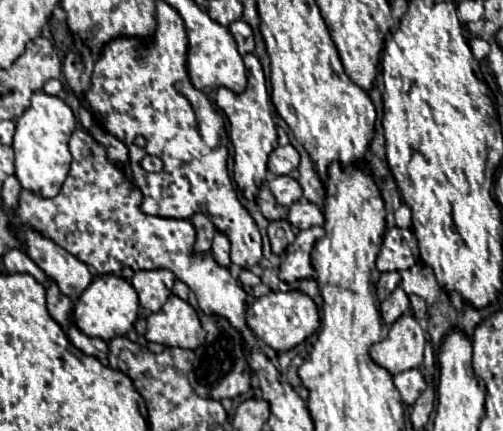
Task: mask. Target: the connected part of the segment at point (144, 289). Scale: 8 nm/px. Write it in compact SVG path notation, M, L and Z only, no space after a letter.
M151 269L151 271L137 271L131 277L131 285L135 287L141 307L149 311L159 311L167 297L171 295L175 283L175 275L167 269Z

